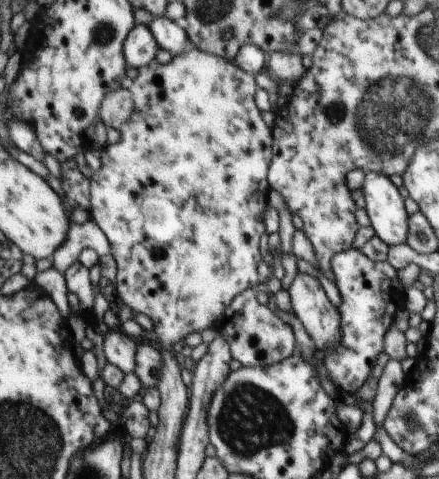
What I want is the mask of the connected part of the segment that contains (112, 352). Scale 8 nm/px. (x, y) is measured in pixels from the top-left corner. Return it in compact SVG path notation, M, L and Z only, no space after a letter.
M121 329L109 330L103 336L103 349L107 362L117 365L125 374L135 372L138 345L134 337L125 334Z

